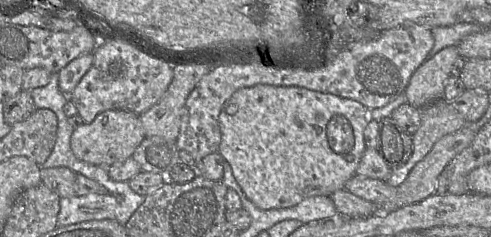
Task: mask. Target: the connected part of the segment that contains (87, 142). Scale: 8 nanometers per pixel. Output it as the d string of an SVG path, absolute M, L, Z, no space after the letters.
M106 110L99 113L91 123L84 123L73 130L70 146L74 155L87 163L109 167L133 155L145 137L139 115L126 110Z

